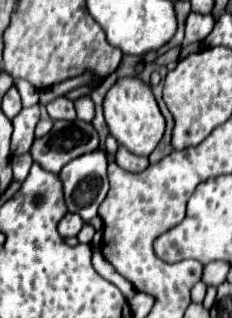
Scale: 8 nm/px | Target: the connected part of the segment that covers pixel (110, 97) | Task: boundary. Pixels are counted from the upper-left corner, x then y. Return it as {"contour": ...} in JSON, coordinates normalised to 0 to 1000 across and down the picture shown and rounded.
{"contour":[[[526,242],[474,274],[448,305],[448,368],[466,412],[500,431],[500,443],[534,456],[560,481],[621,494],[638,494],[690,450],[716,399],[647,267],[629,267],[603,242]]]}

